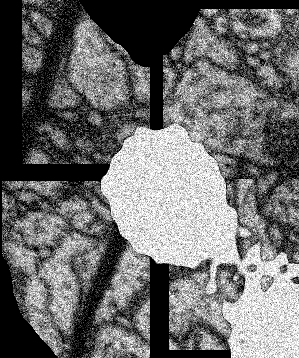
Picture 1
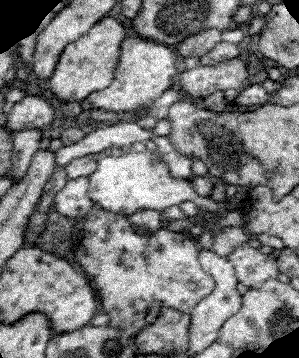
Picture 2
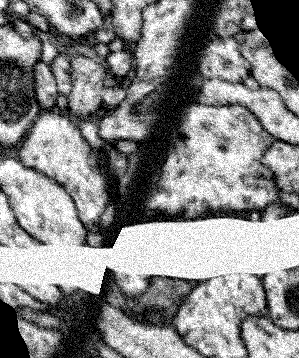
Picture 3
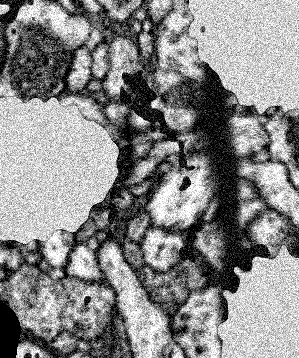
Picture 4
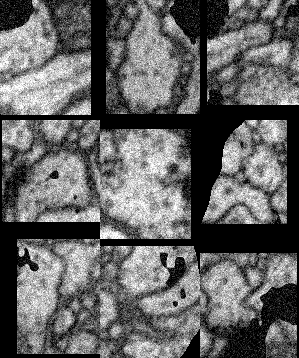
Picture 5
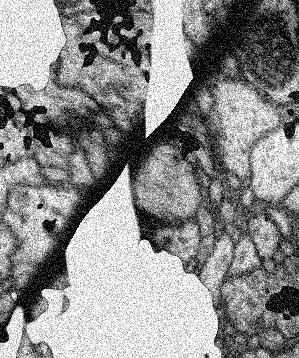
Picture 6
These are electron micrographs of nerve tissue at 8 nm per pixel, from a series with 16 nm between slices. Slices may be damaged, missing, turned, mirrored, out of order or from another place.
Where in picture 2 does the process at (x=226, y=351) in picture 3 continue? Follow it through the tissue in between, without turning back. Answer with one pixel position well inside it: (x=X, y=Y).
(x=32, y=281)

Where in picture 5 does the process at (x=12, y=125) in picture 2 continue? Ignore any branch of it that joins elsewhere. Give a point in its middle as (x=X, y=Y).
(x=102, y=308)

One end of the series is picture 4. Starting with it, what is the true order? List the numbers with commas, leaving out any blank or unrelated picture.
4, 6, 1, 3, 5, 2

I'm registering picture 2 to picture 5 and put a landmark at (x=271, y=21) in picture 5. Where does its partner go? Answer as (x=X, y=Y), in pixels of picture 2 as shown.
(x=56, y=152)

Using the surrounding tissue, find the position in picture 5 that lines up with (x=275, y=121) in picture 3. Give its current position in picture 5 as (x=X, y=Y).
(x=215, y=206)

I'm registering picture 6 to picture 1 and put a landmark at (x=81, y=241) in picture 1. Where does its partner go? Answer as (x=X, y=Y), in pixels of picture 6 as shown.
(x=32, y=173)

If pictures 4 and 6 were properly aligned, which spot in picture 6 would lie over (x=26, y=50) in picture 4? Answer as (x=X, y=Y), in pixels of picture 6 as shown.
(x=280, y=38)

